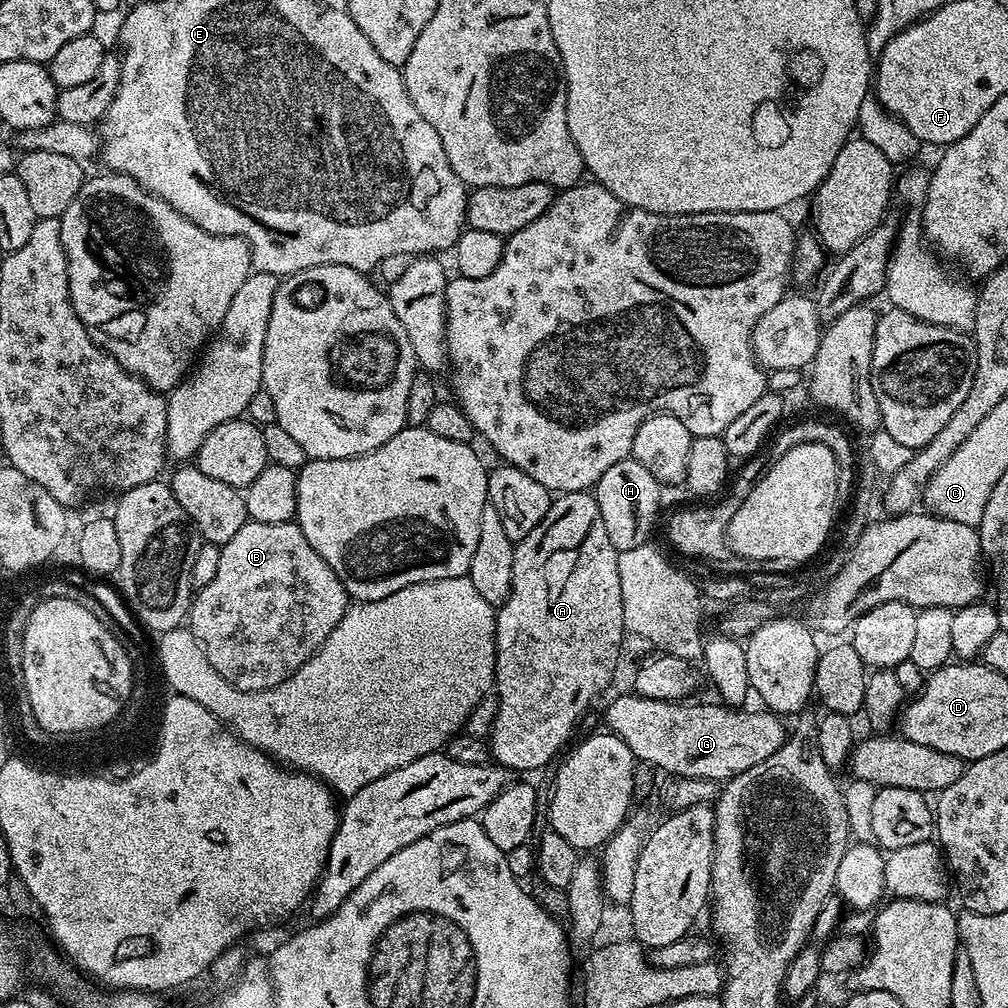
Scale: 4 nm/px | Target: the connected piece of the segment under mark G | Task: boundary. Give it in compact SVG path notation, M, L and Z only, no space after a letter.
M635 694L629 696L620 696L608 708L608 724L607 727L618 738L622 738L622 742L626 742L626 746L630 746L633 756L637 761L648 764L653 764L656 768L661 768L664 774L669 777L684 777L686 779L702 779L711 780L715 782L727 782L738 774L742 774L746 770L750 770L750 766L758 766L758 762L766 762L766 758L770 758L770 754L774 754L783 746L785 740L788 739L790 732L789 729L784 729L784 724L779 715L775 712L767 710L759 710L760 712L740 712L744 710L737 710L732 706L725 706L723 703L715 702L716 704L688 704L692 702L673 702L670 700L655 700L654 698L642 698Z

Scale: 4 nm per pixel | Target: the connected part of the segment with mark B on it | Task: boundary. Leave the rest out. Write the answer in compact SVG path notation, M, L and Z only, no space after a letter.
M249 520L242 526L242 530L238 530L238 534L234 534L234 538L230 538L230 542L222 545L218 558L218 571L214 573L211 582L206 582L206 586L199 588L193 595L192 607L188 610L186 624L194 634L194 638L202 646L202 650L206 654L206 662L210 662L210 666L214 666L214 670L218 670L218 674L222 674L222 678L226 678L226 682L230 682L243 692L257 692L258 690L270 690L274 686L286 682L286 678L290 678L290 674L297 672L320 649L322 642L326 642L326 638L330 638L330 630L334 630L334 626L338 626L338 622L342 622L349 607L350 597L348 591L342 586L338 574L334 574L334 570L330 570L330 566L326 566L326 558L322 558L322 554L318 554L318 550L314 550L314 546L310 546L310 542L306 542L306 534L302 534L299 524Z

